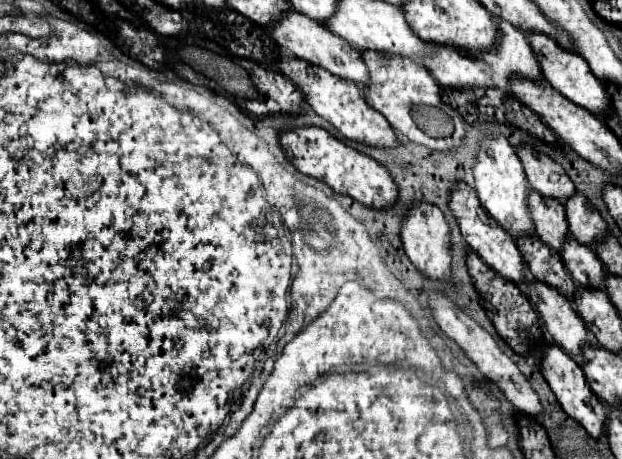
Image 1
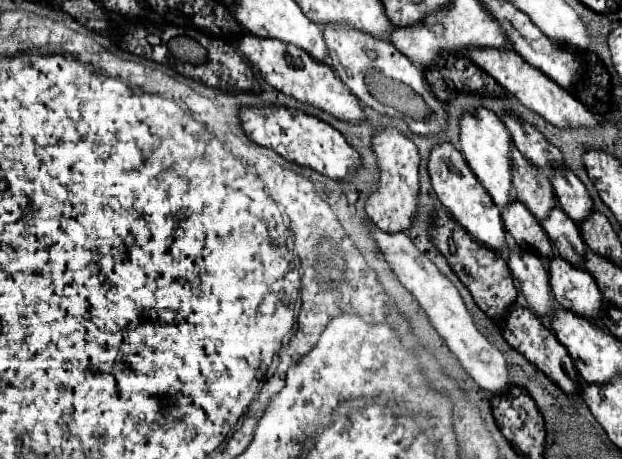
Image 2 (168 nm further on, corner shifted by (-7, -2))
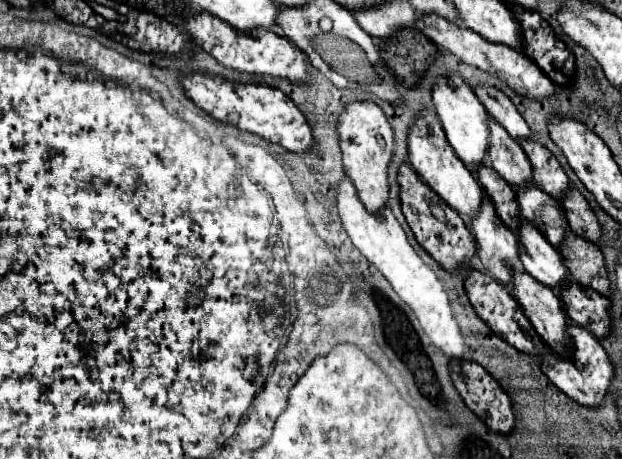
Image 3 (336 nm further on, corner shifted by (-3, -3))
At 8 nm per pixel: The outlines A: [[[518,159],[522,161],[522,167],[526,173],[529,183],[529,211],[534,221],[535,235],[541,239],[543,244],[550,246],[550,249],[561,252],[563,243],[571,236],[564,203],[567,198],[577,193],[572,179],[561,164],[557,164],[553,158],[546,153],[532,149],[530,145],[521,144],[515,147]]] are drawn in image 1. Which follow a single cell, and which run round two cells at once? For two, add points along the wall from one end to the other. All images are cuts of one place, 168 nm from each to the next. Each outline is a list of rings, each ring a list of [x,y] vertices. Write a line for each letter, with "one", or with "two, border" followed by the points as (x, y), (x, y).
A: two, border (530, 188), (535, 189), (544, 196), (553, 197), (562, 202)

